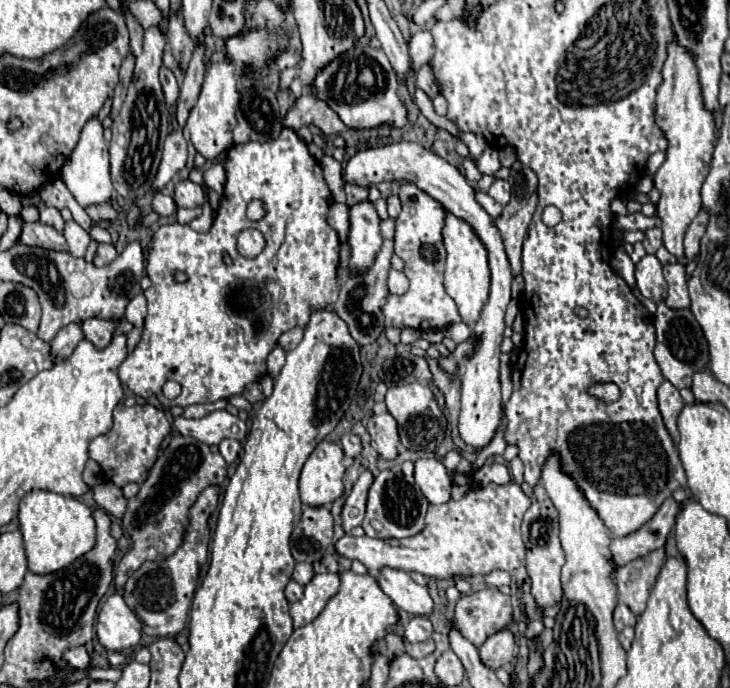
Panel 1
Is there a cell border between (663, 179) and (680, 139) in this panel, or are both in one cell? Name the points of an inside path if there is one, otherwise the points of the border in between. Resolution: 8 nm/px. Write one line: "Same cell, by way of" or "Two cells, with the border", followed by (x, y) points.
Same cell, by way of (684, 151)

